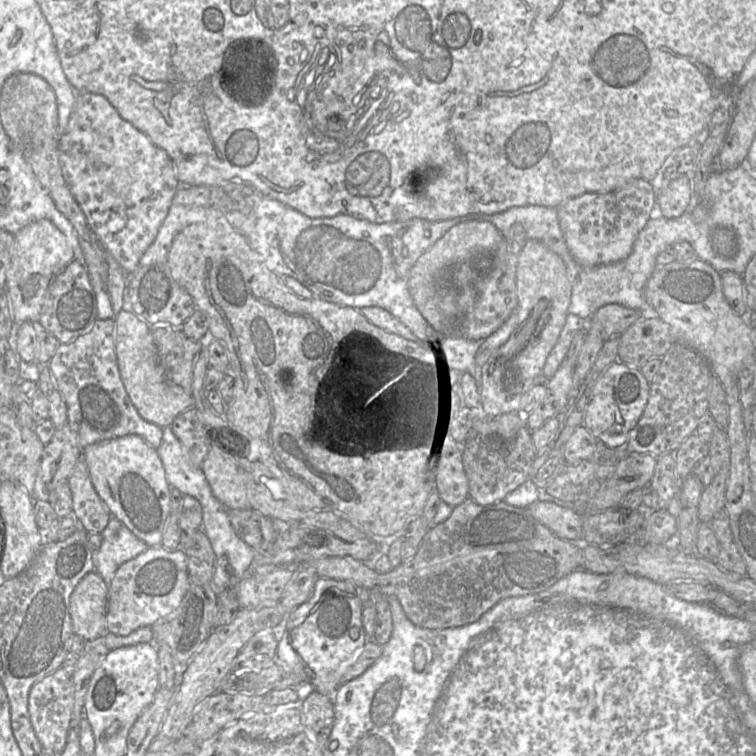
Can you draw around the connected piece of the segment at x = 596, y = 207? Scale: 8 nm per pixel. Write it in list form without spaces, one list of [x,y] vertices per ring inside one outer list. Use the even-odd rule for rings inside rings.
[[[638,178],[618,190],[572,198],[557,207],[557,214],[564,240],[574,260],[582,266],[593,267],[627,258],[639,232],[654,216],[655,205],[653,185]]]

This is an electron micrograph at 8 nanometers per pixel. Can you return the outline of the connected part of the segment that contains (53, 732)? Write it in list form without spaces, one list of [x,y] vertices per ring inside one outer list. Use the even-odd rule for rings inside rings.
[[[61,668],[32,686],[28,698],[28,711],[33,730],[45,754],[59,755],[63,750],[70,727],[73,703],[72,678]]]

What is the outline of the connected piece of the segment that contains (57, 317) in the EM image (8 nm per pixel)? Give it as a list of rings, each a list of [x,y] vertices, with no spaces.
[[[72,261],[49,284],[37,325],[56,337],[60,344],[70,344],[89,333],[97,320],[96,294],[87,268],[82,262]]]

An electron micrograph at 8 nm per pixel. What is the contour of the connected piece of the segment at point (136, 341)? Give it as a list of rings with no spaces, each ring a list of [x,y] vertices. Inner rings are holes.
[[[121,310],[114,321],[117,363],[127,394],[144,420],[161,428],[170,427],[179,414],[194,406],[192,394],[167,379],[152,338],[152,326],[128,310]]]

